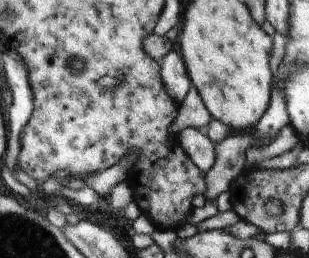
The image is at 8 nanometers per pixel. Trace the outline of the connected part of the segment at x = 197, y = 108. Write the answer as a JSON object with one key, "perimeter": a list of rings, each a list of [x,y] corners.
{"perimeter":[[[192,84],[181,106],[179,106],[176,120],[170,124],[168,131],[171,134],[179,134],[185,128],[194,127],[195,129],[199,129],[201,126],[208,126],[211,118],[211,114],[202,102],[197,89]]]}

